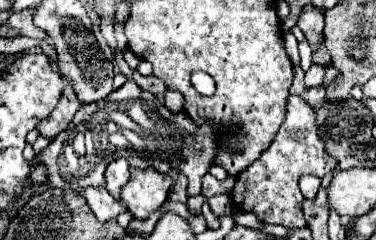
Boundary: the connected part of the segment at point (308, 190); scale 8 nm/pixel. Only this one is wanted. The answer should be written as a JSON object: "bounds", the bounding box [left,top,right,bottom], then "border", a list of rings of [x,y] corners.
{"bounds":[300,176,320,198],"border":[[[302,176],[300,178],[300,190],[302,190],[302,194],[304,194],[304,198],[316,198],[316,194],[318,194],[318,188],[320,188],[320,178],[316,178],[316,176]]]}

